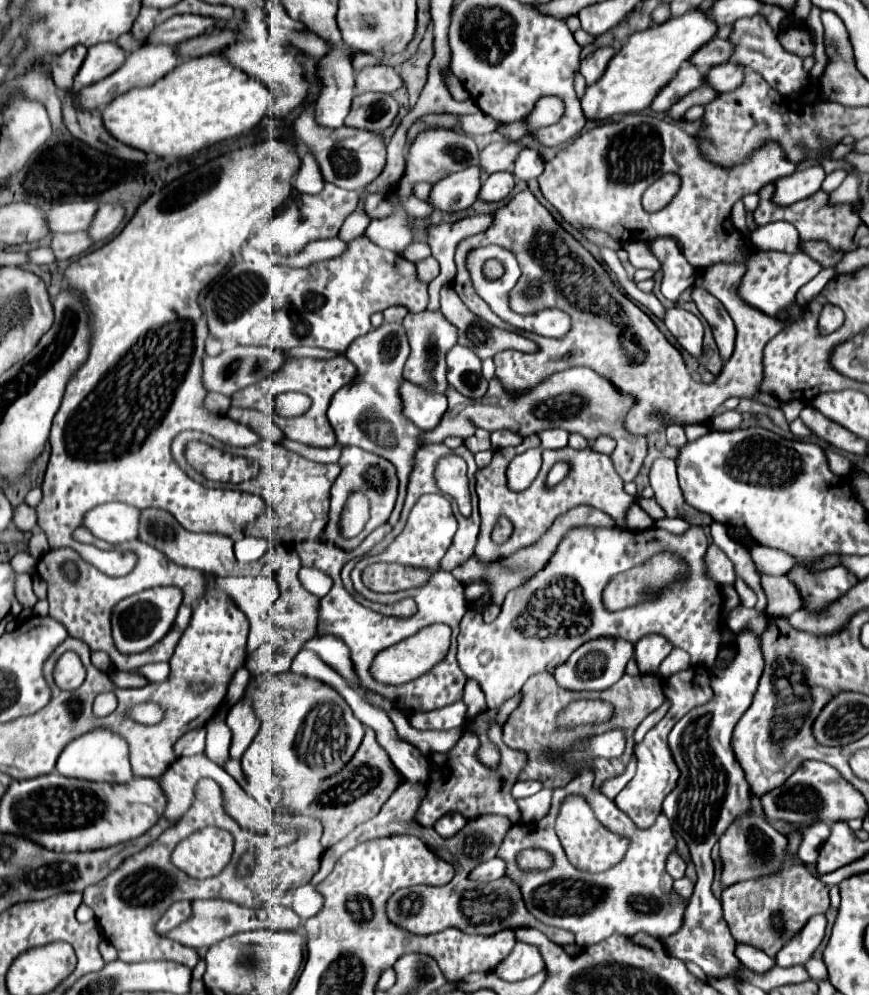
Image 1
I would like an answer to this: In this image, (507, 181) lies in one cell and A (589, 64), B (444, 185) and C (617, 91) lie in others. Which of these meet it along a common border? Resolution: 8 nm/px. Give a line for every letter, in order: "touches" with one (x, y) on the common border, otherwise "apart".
A: apart
B: touches (480, 187)
C: apart

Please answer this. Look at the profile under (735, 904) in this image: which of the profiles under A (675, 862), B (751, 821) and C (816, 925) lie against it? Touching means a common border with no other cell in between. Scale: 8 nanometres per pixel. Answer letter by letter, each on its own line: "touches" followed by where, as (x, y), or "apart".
A: apart
B: touches (764, 875)
C: touches (797, 932)

